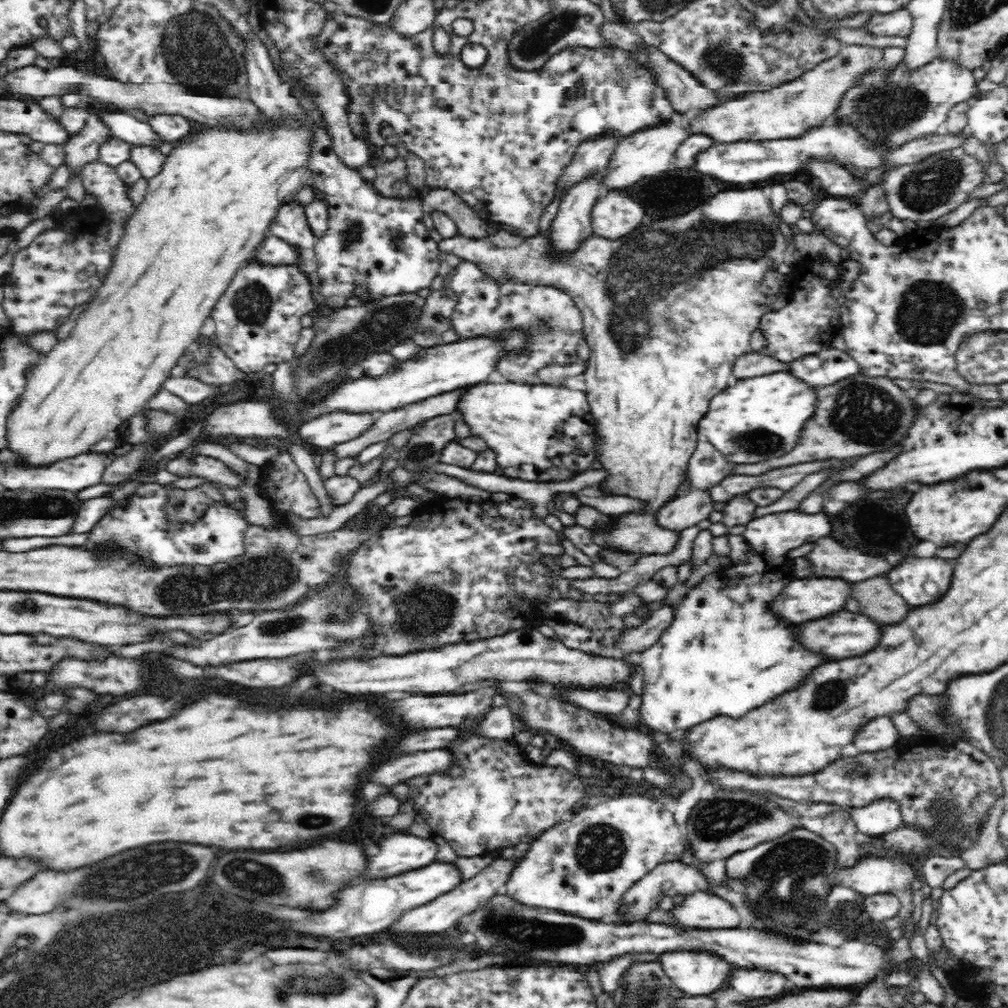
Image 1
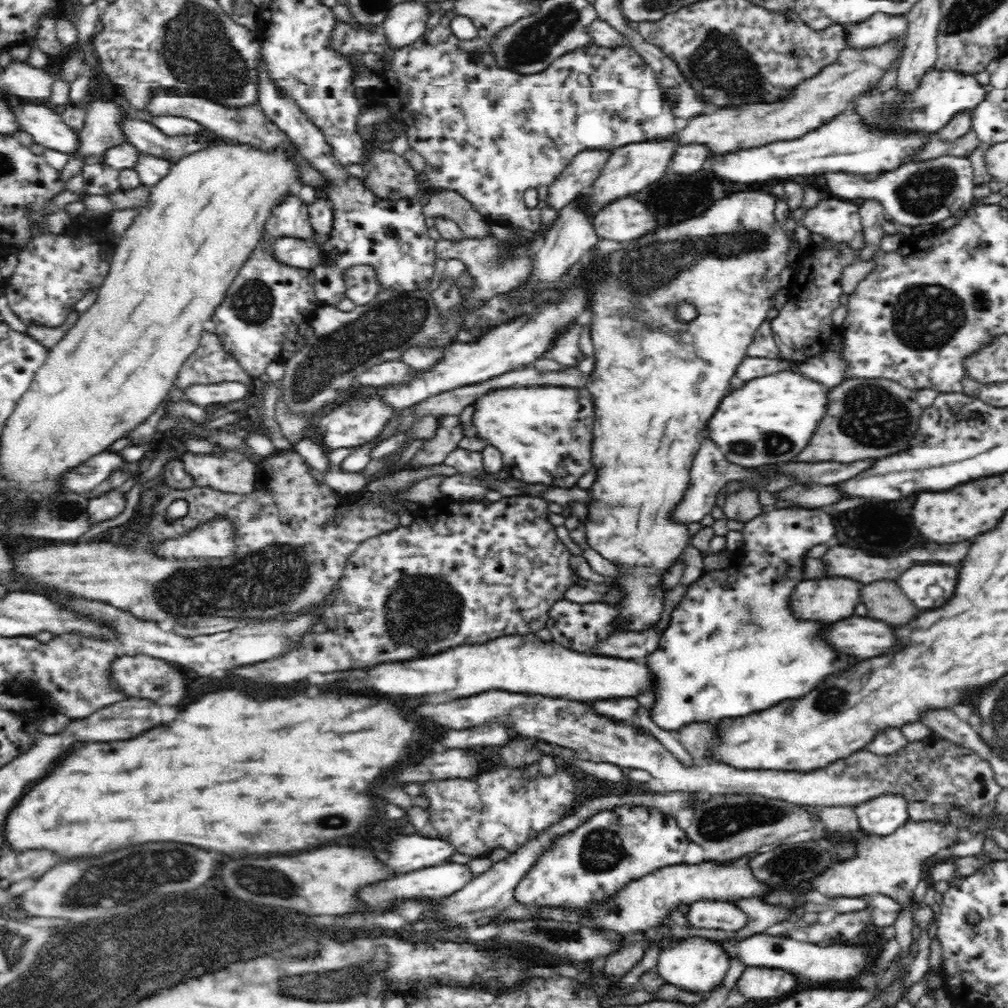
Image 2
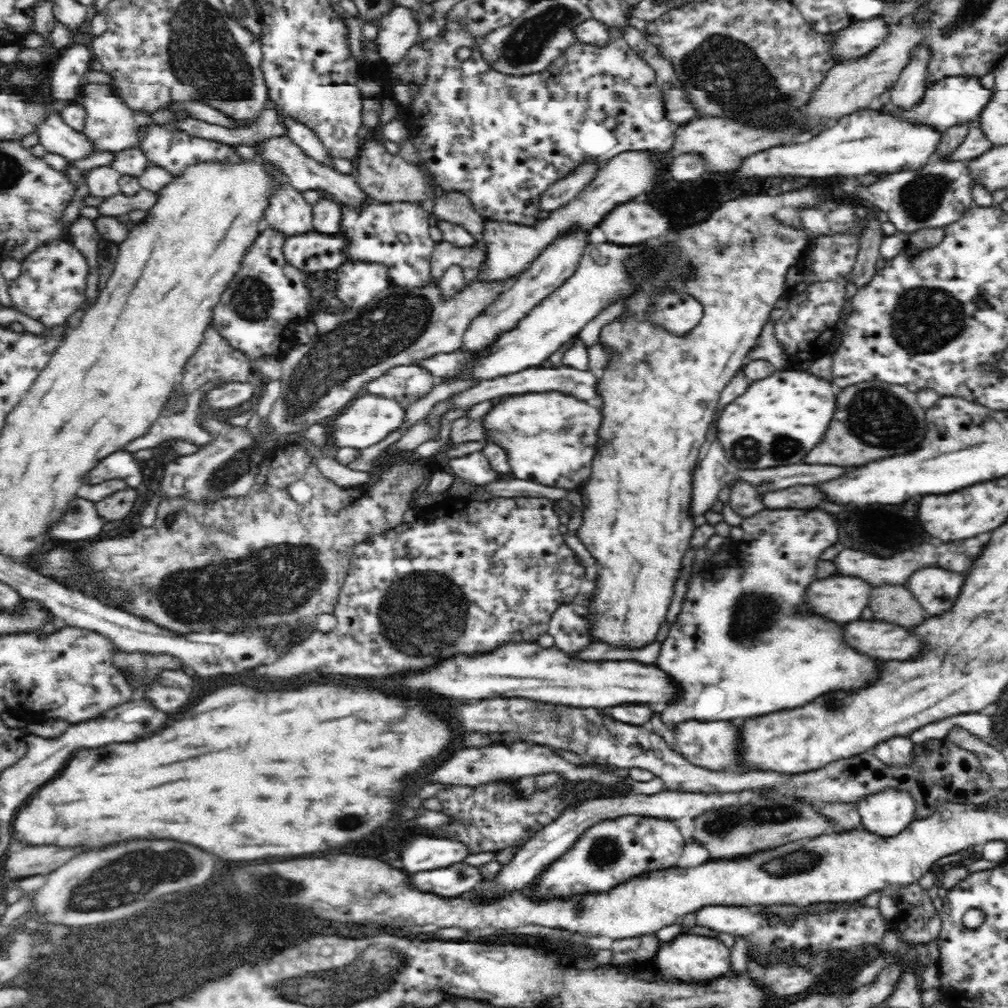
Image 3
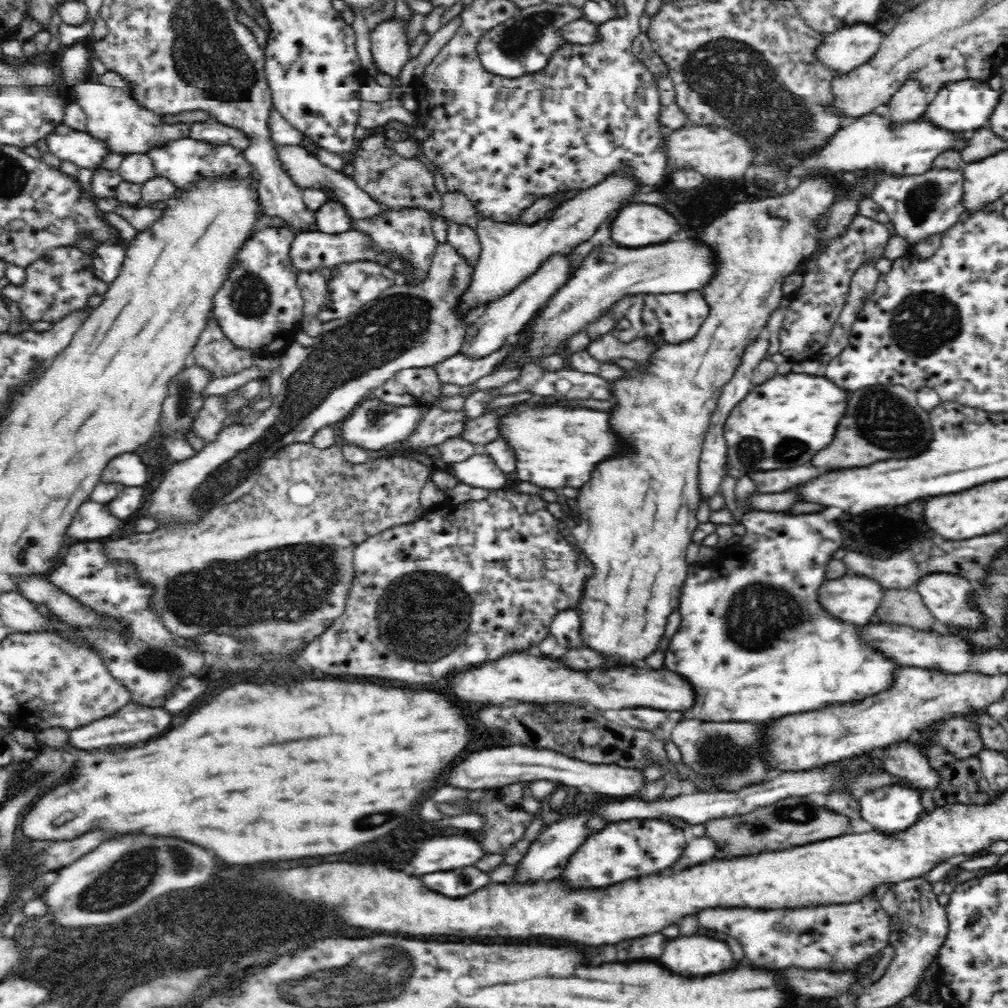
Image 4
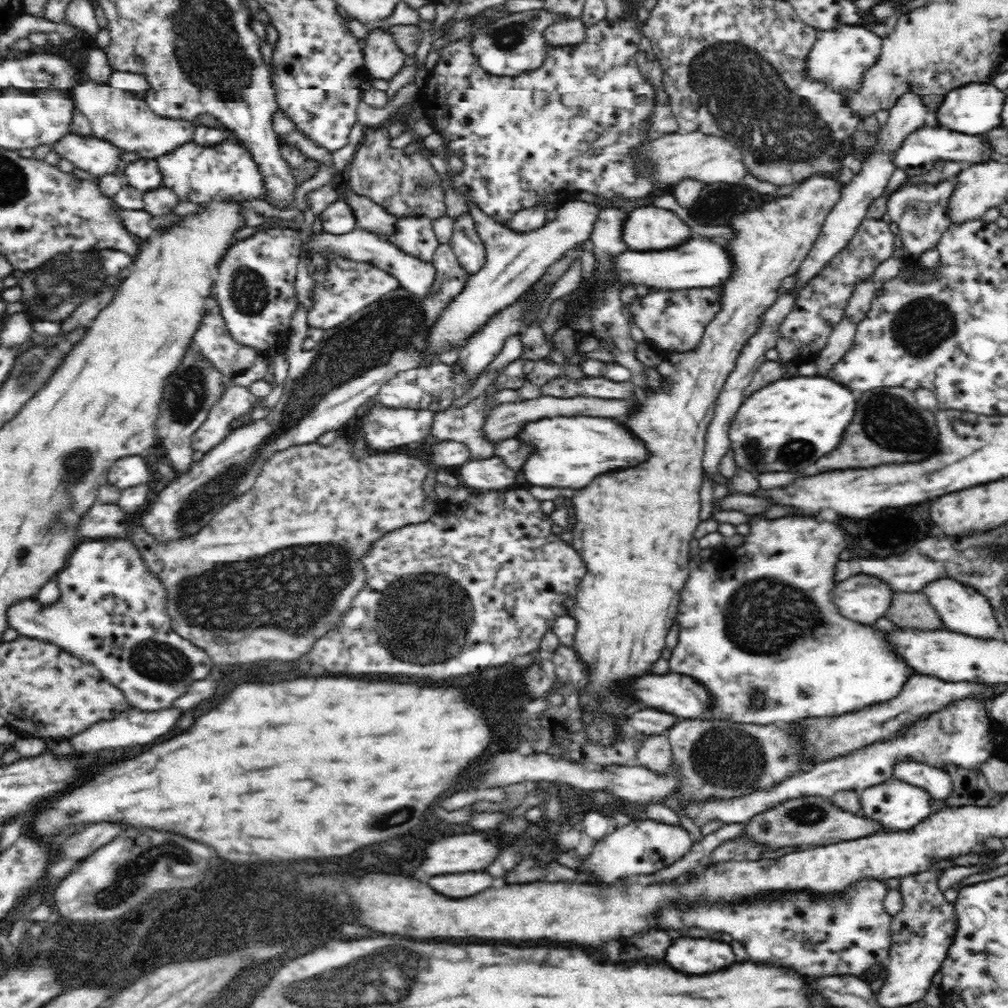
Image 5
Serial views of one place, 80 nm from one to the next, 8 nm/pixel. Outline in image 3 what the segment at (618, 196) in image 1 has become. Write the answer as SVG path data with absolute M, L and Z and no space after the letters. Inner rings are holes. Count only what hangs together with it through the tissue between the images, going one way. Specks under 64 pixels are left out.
M640 199L630 200L609 210L597 227L604 232L608 243L635 248L668 232L668 220L660 214L662 212L652 204L648 206Z

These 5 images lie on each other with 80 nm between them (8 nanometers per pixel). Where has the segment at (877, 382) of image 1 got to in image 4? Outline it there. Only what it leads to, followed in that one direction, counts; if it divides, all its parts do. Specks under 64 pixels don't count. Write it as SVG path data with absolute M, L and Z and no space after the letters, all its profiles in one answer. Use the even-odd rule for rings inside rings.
M873 384L858 388L854 392L848 392L848 400L846 400L846 412L840 418L834 438L832 442L818 450L810 464L812 466L826 466L826 468L860 468L860 466L868 466L872 462L884 460L884 458L908 458L908 454L918 454L920 450L924 450L924 442L930 442L932 439L931 424L929 423L929 411L924 410L917 403L915 391L908 390L902 385ZM864 416L874 416L868 424L864 424ZM900 440L900 442L898 442Z

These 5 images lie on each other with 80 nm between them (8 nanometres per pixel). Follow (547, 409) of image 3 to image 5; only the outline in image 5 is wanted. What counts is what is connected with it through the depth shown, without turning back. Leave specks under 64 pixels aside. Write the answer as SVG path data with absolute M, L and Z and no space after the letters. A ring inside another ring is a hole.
M585 414L552 415L551 417L545 416L524 422L514 436L514 439L521 445L532 451L524 460L519 472L522 483L546 488L574 488L574 490L580 490L580 488L588 486L588 482L604 470L612 470L612 468L620 468L620 466L636 466L640 462L644 462L648 458L644 446L626 432L624 428L620 428L618 424L618 421L612 417Z

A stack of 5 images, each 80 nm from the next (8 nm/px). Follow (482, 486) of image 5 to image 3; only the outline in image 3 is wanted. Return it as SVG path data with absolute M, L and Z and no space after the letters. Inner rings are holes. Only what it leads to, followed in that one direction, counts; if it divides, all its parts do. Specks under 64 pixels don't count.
M482 451L455 457L450 455L444 464L452 474L462 476L470 483L485 485L488 481L499 479L488 465L488 459L484 457Z

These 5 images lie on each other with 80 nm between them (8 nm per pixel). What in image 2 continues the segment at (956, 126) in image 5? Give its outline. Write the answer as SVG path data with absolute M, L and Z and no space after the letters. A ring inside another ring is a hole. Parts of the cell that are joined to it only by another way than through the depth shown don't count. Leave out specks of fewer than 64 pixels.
M936 65L921 74L915 88L912 92L903 92L898 84L890 90L880 90L876 85L868 87L866 92L852 100L849 111L861 118L865 128L881 130L884 134L937 134L954 113L964 109L970 111L986 98L986 91L976 81L974 74L956 69L938 69Z

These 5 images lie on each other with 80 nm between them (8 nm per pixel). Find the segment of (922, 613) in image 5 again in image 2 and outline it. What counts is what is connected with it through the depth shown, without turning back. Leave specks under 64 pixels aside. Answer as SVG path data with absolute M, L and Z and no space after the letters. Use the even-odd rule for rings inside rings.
M876 580L872 584L860 586L860 602L866 606L868 616L882 620L884 624L904 624L912 614L916 614L916 608L912 602L896 590L896 584L892 580Z

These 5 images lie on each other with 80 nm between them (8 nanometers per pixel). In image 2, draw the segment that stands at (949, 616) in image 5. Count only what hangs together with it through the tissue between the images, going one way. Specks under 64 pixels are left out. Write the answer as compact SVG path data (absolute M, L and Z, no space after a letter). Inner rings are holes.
M918 562L904 570L894 582L906 594L906 598L912 600L914 606L940 606L940 602L952 594L952 586L956 584L956 568L942 562ZM930 584L938 586L940 590L928 592Z

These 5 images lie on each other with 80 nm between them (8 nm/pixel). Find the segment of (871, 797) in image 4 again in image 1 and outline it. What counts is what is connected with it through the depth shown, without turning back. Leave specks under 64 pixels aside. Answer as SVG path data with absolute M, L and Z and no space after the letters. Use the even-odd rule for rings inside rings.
M884 798L868 806L852 807L848 813L860 838L877 839L902 826L901 811L895 802Z

